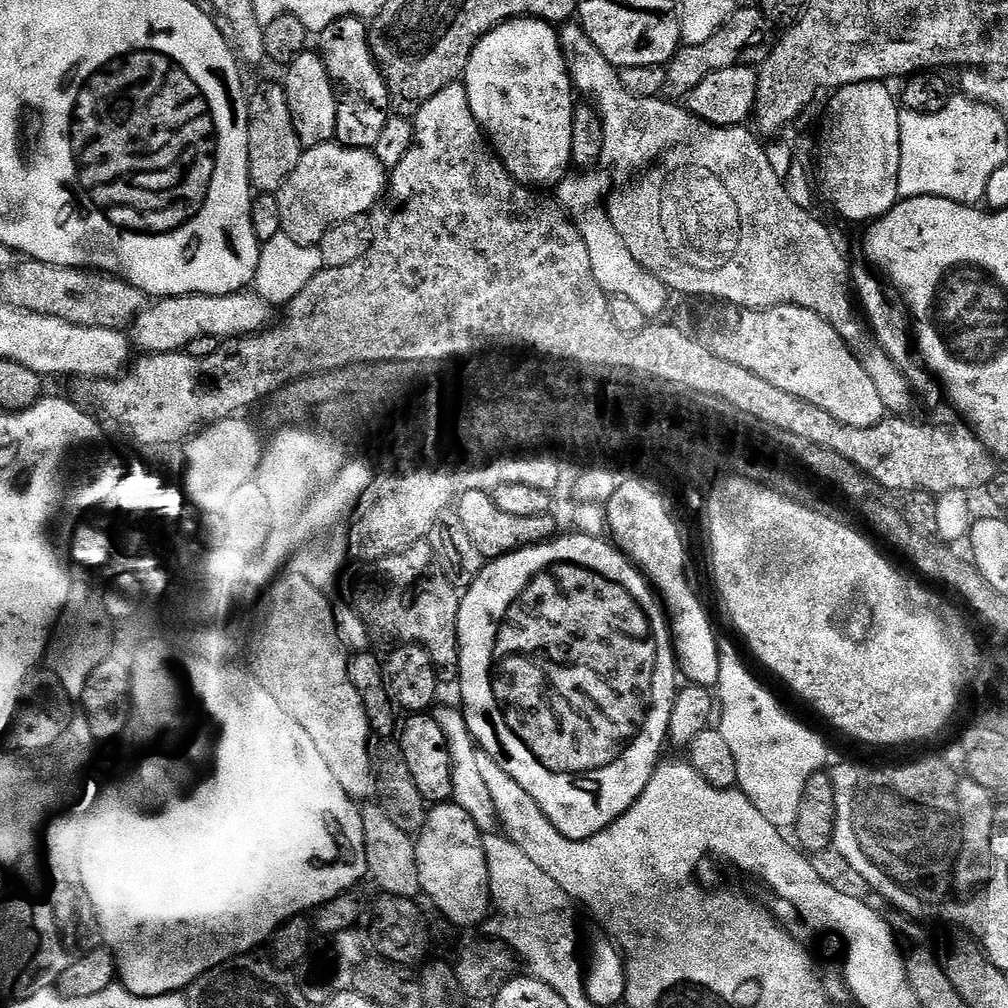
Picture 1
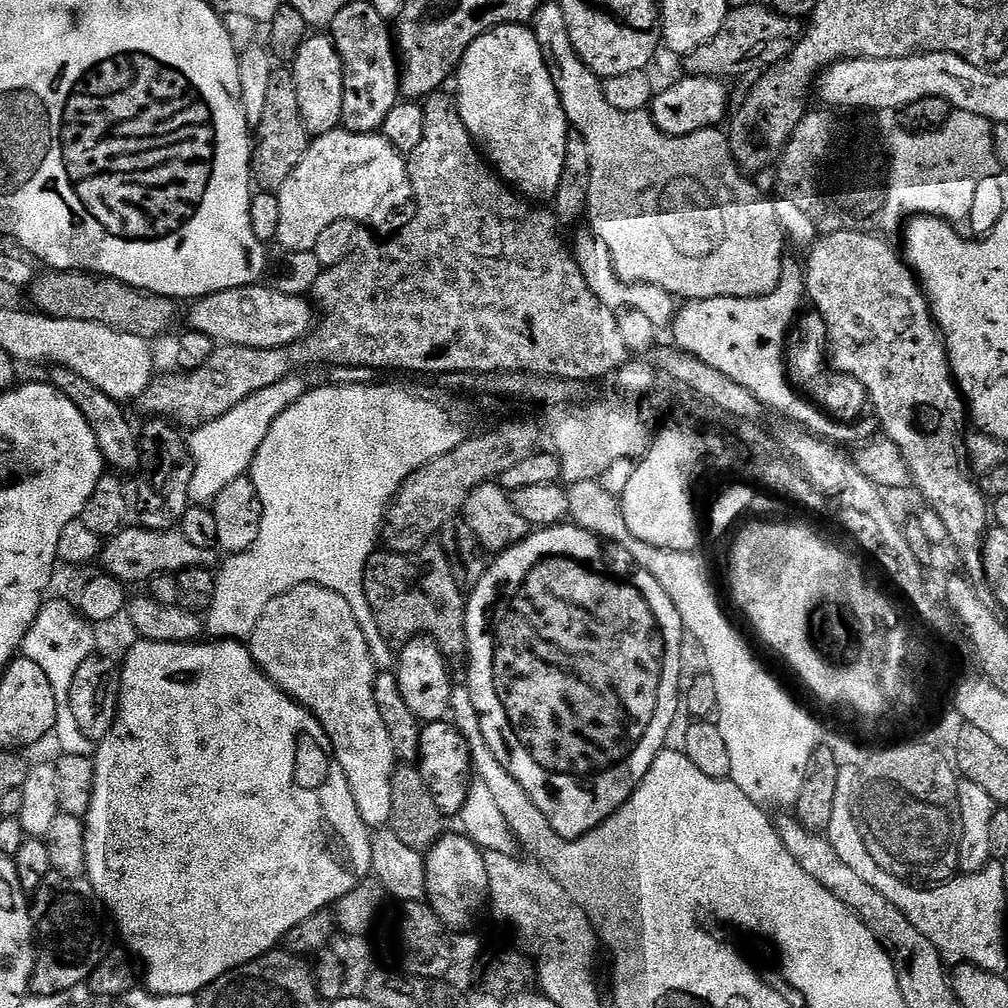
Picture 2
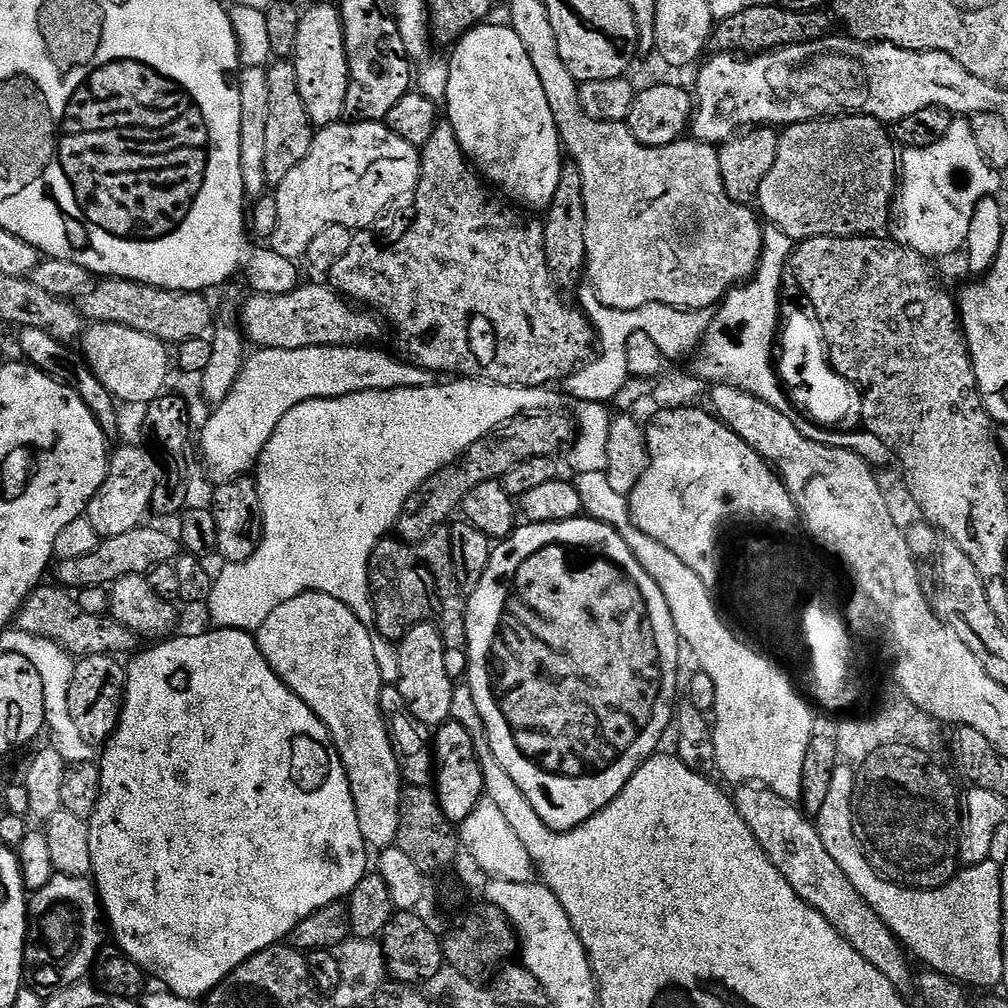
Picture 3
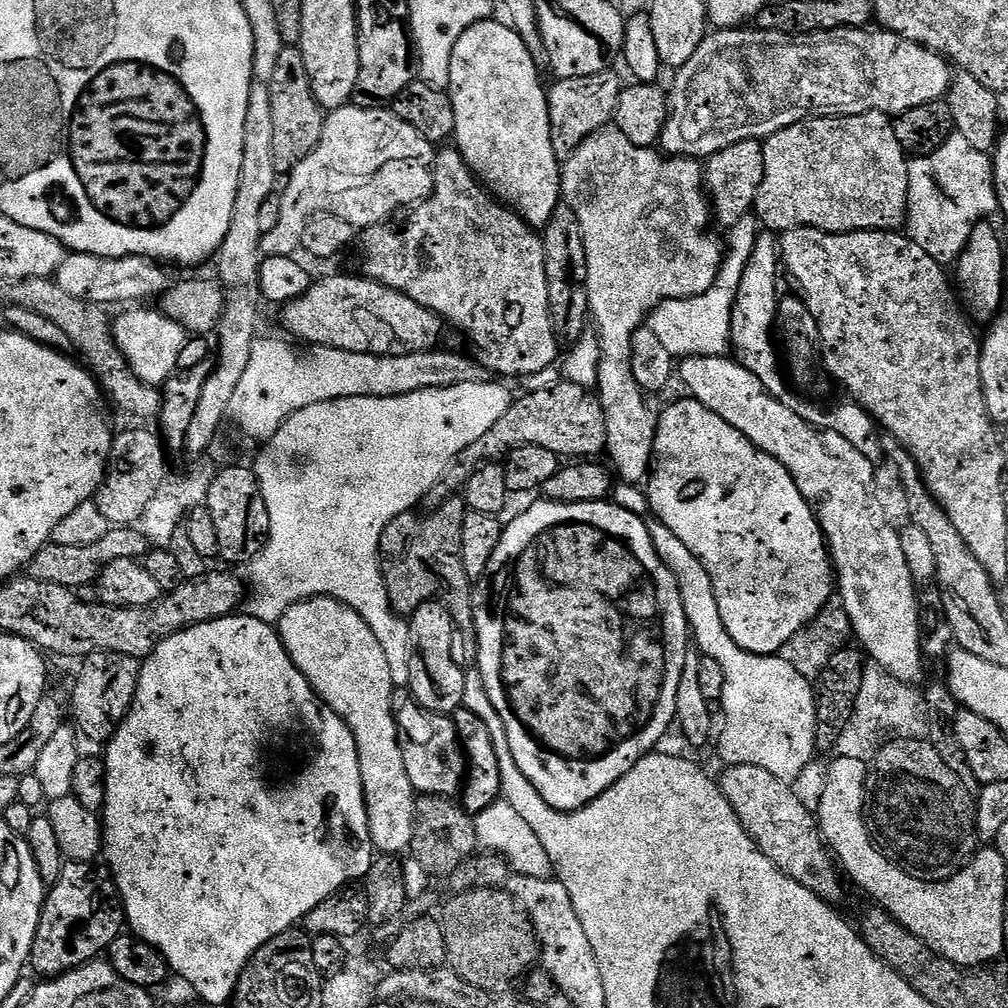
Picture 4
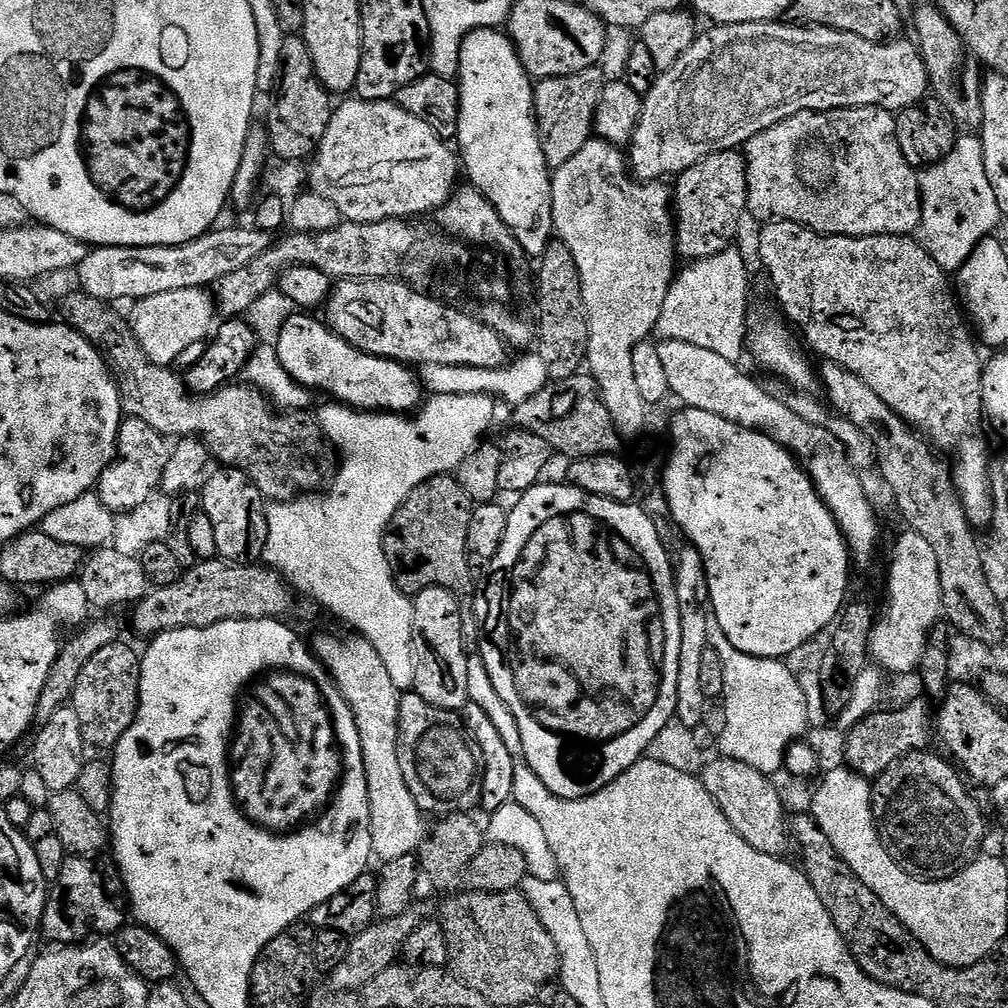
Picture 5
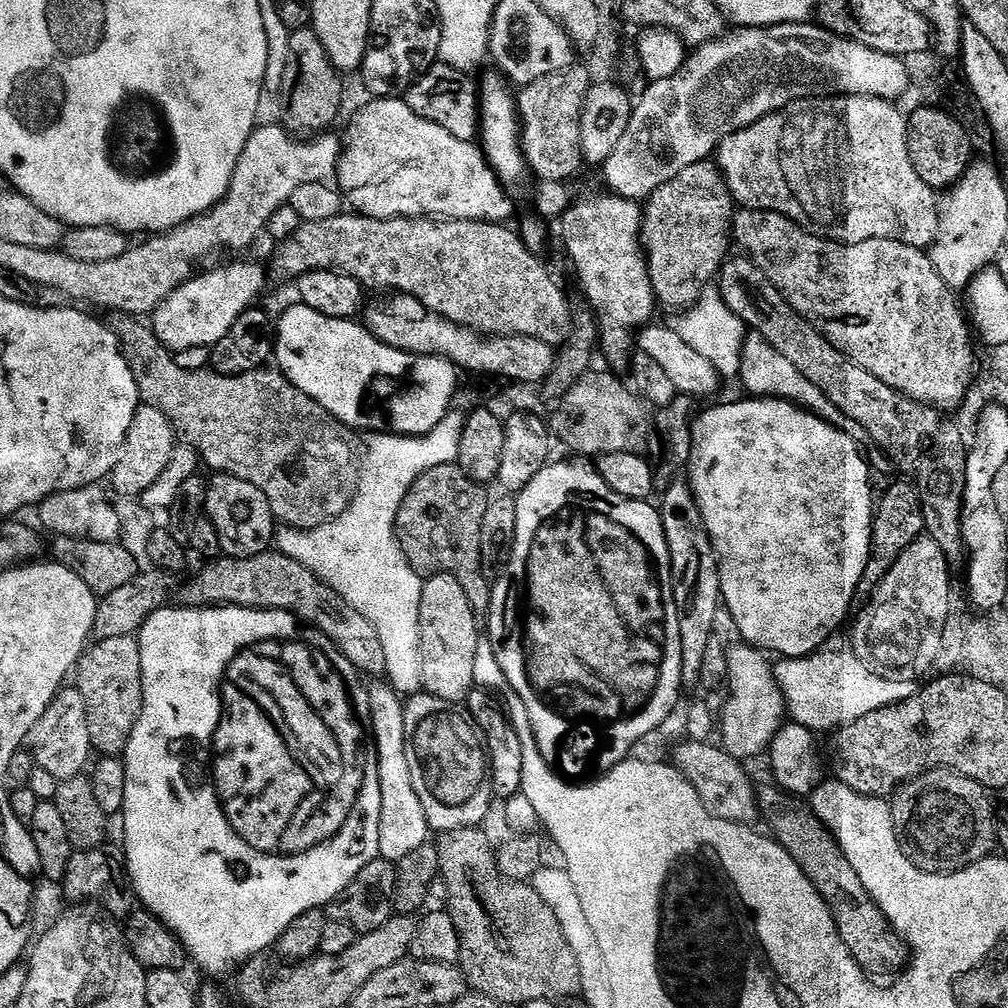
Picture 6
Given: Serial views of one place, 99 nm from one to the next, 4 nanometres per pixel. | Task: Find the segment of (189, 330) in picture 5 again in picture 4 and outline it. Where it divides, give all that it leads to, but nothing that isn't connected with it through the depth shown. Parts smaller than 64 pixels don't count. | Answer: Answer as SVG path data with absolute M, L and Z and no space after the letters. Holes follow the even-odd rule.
M132 306L120 317L115 317L114 331L116 341L130 366L130 370L143 384L163 386L177 371L178 354L186 339L184 327L174 322L163 312L152 306ZM129 311L129 312L128 312Z

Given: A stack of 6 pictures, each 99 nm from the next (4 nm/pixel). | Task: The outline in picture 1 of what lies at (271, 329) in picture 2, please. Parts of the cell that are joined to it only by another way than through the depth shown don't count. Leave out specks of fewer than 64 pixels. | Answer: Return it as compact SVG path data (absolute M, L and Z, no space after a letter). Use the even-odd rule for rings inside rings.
M245 290L229 296L166 296L149 303L130 325L130 344L137 353L183 352L198 338L214 338L217 342L254 336L273 323L273 305Z

